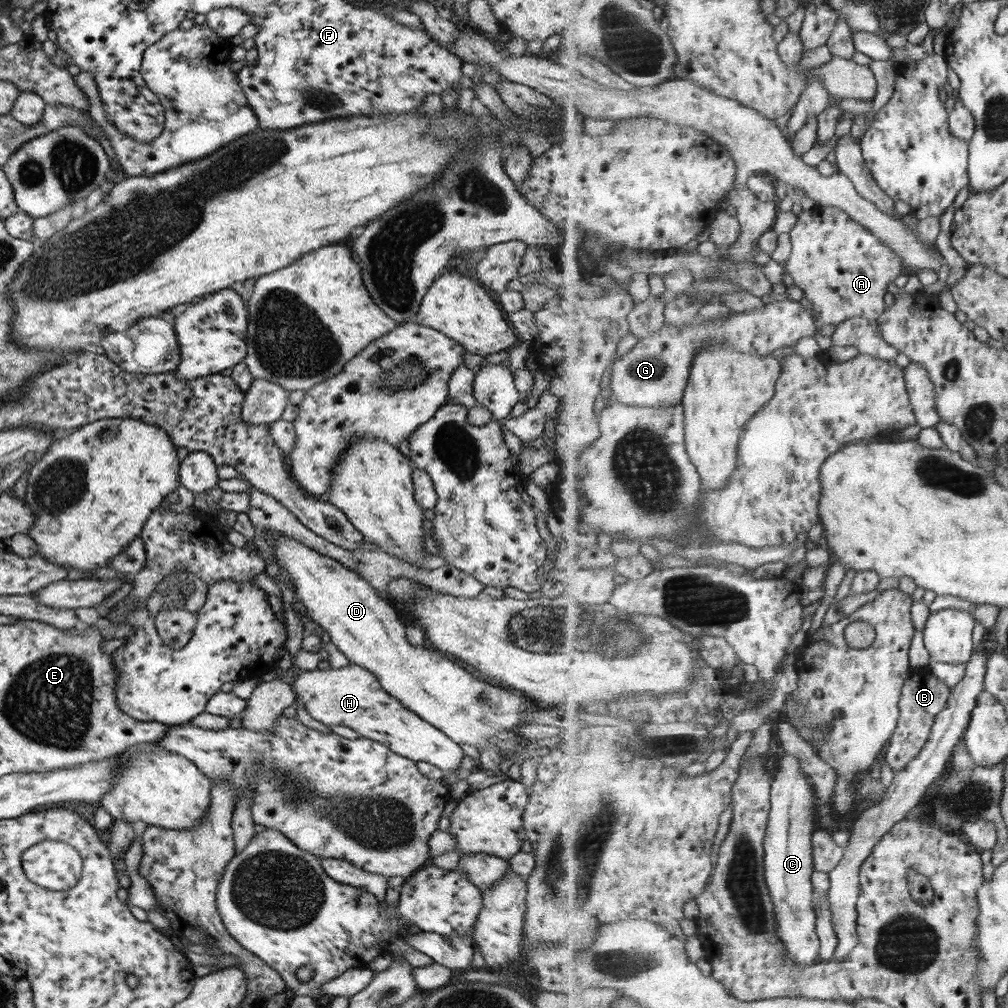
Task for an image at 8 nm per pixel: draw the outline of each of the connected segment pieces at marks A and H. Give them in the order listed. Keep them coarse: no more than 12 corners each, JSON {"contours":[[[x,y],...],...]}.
{"contours":[[[815,204],[785,269],[817,324],[876,321],[904,260]],[[356,664],[301,670],[313,720],[415,763],[459,767],[456,742]]]}

